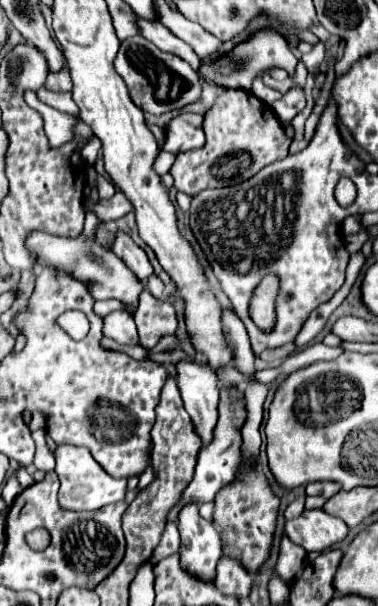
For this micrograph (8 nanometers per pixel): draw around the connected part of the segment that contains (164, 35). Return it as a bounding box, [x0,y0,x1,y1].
[139,19,203,71]

